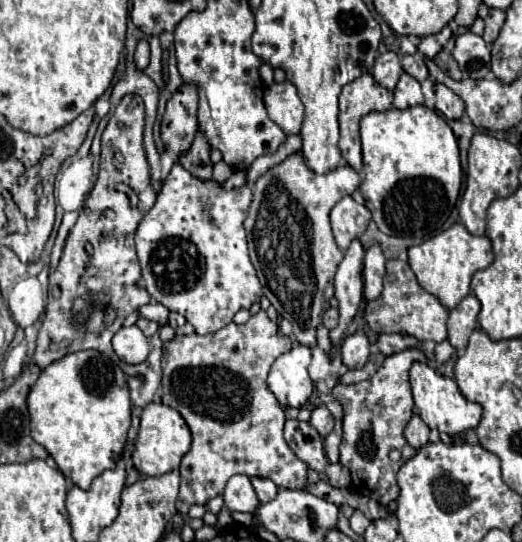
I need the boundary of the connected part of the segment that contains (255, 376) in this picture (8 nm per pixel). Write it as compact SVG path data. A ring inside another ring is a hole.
M259 310L245 324L227 324L215 334L175 334L173 340L163 344L163 404L175 408L187 422L193 444L181 460L181 486L177 496L177 510L187 514L193 504L207 504L213 496L223 494L225 484L235 474L271 478L279 488L305 488L307 466L291 452L283 440L285 414L275 396L267 390L265 378L279 354L289 352L293 338L279 336L277 322L269 320L265 310ZM219 368L217 372L229 374L203 374L201 370Z

